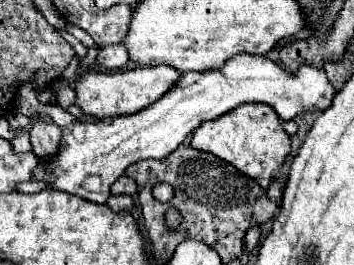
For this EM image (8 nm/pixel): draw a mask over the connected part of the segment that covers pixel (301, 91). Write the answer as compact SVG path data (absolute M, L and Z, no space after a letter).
M234 55L222 69L182 73L174 87L166 91L166 97L148 105L142 113L104 117L94 123L74 121L62 127L58 153L40 159L32 171L32 179L46 181L52 189L94 203L106 203L110 185L128 165L138 163L140 159L164 159L204 121L216 119L244 103L270 105L282 121L290 121L308 111L326 111L332 105L334 95L336 89L320 67L302 65L296 73L290 73L262 55Z

